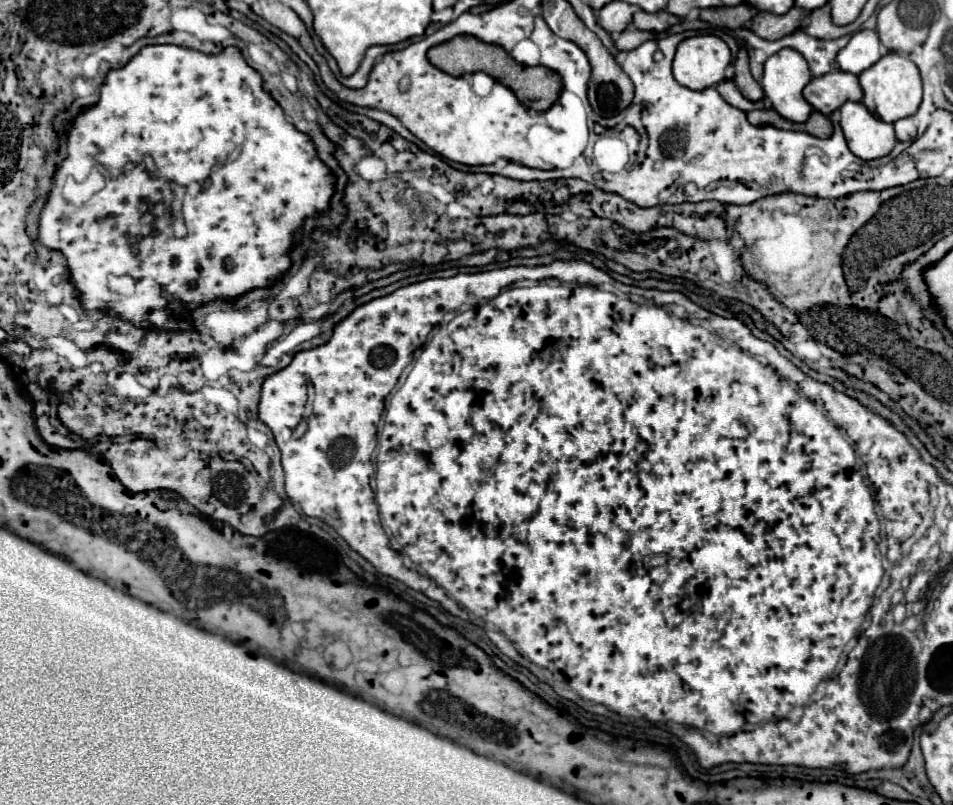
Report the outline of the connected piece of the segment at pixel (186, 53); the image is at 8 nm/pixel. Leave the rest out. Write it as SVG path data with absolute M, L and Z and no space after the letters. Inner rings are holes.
M150 45L144 47L126 67L122 69L114 69L108 73L102 89L100 89L100 101L94 107L88 107L74 123L74 127L70 129L70 137L68 137L68 159L60 165L60 171L56 173L54 181L52 181L52 191L48 195L46 207L40 215L40 235L38 239L48 247L48 249L58 249L66 255L68 259L68 267L72 273L72 283L80 289L82 293L82 301L84 301L84 309L86 311L96 311L96 309L104 309L108 307L112 313L118 313L120 317L132 321L136 327L160 327L160 329L192 329L190 319L186 321L174 321L168 313L166 313L166 305L170 301L170 293L176 293L184 303L186 309L196 309L198 305L218 299L218 297L238 297L250 289L256 287L268 287L274 279L278 279L288 267L290 267L290 259L288 259L288 251L290 245L294 241L294 231L302 225L304 217L314 215L316 211L322 211L328 207L330 197L334 193L334 177L330 173L330 169L318 159L316 149L312 145L312 141L308 139L306 133L298 133L298 129L286 121L286 115L282 111L278 111L276 101L264 93L262 89L262 77L250 69L246 65L246 61L242 59L240 51L236 47L226 47L222 53L218 55L206 55L200 51L192 51L192 49L184 49L184 47L176 47L176 45ZM144 157L152 157L154 159L154 167L156 171L150 171L144 165ZM126 163L136 163L134 171L122 173L116 181L106 181L108 185L98 191L98 195L92 197L92 201L88 201L82 207L74 207L70 203L64 201L62 197L62 187L66 177L74 177L76 181L86 179L86 175L92 169L102 171L104 175L108 175L104 169L120 169ZM170 183L176 185L184 185L186 187L186 205L182 209L182 217L186 223L186 237L176 237L172 231L172 225L168 225L168 211L170 209L170 201L172 201L172 189ZM108 275L130 275L136 281L136 293L132 297L122 297L110 291L108 287Z

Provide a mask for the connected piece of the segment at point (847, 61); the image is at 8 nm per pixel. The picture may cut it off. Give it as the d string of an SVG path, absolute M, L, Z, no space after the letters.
M866 29L852 35L848 45L838 51L836 63L842 71L860 75L864 69L872 67L880 57L880 39L876 37L876 31Z

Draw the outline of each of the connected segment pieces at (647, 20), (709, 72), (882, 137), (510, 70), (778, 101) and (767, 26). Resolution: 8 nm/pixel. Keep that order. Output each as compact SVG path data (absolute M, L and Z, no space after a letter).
M636 11L634 13L634 27L642 29L642 31L666 31L672 25L676 25L680 19L668 11L664 13L644 13L644 11Z
M698 35L684 39L678 45L672 73L680 85L702 91L724 79L724 71L730 61L730 49L720 37Z
M846 101L840 107L840 127L850 151L864 161L888 155L896 143L894 127L874 117L864 103Z
M458 35L446 43L440 43L432 49L428 49L428 61L438 67L440 71L452 75L452 77L462 77L466 73L476 73L476 71L484 71L490 77L494 77L496 81L504 83L508 89L514 91L514 95L528 107L534 111L546 111L550 109L560 93L562 93L562 77L546 67L524 67L520 63L516 63L502 47L498 45L488 45L476 37L468 37L468 35Z
M780 49L778 53L774 53L766 59L764 77L762 77L760 85L764 89L764 95L770 99L772 107L784 119L800 123L800 121L808 119L808 113L812 113L812 107L802 97L802 89L808 81L810 81L810 69L808 69L808 63L804 61L804 57L800 57L800 53L796 53L794 49Z
M792 7L788 13L784 15L774 15L774 13L758 13L752 23L750 29L760 35L762 39L774 41L780 39L784 35L794 33L798 27L802 27L804 19L806 19L806 11L800 7Z

